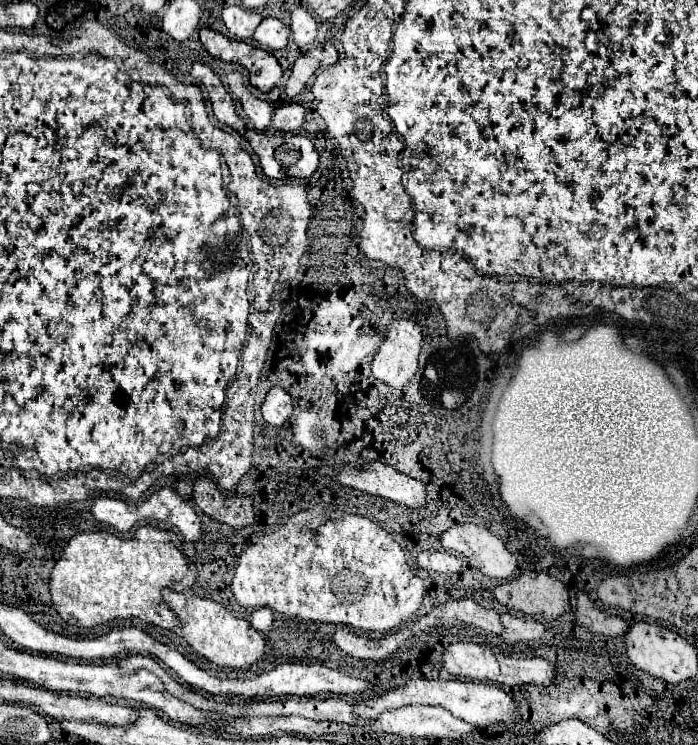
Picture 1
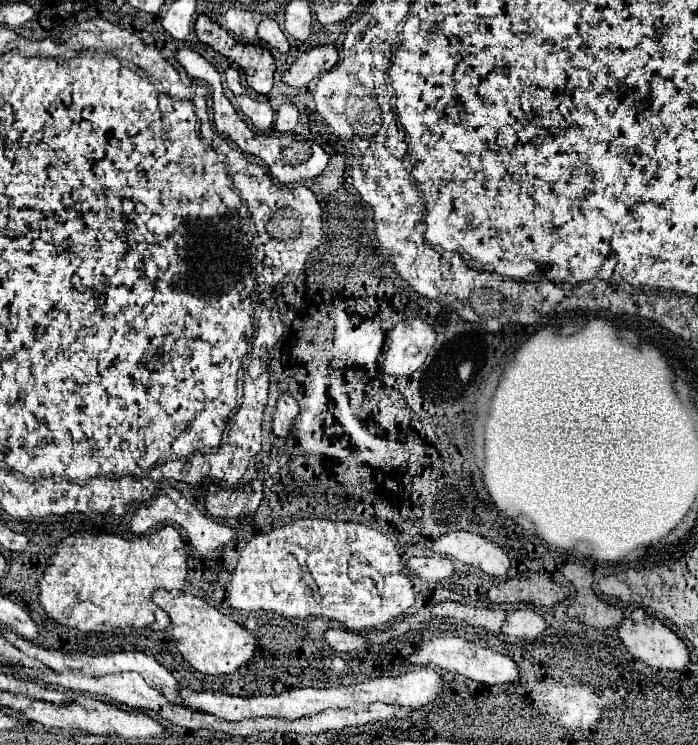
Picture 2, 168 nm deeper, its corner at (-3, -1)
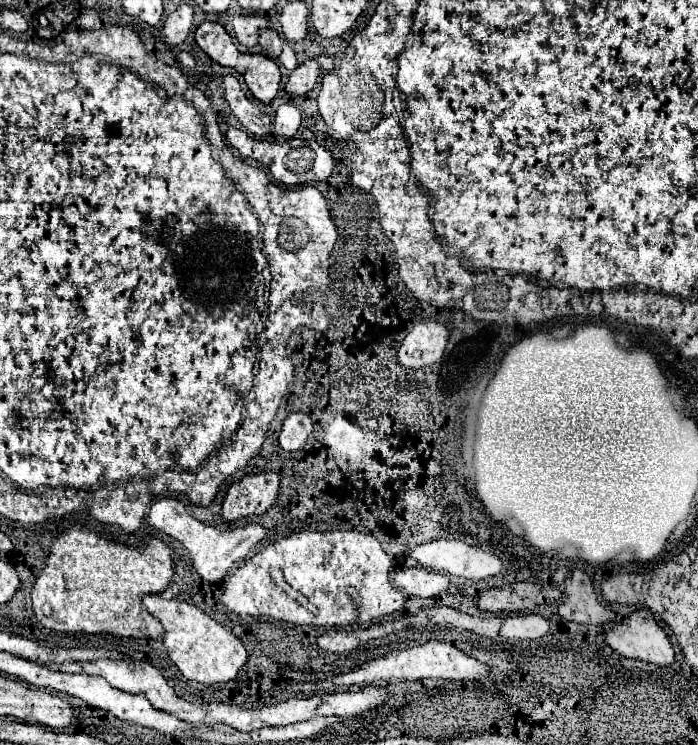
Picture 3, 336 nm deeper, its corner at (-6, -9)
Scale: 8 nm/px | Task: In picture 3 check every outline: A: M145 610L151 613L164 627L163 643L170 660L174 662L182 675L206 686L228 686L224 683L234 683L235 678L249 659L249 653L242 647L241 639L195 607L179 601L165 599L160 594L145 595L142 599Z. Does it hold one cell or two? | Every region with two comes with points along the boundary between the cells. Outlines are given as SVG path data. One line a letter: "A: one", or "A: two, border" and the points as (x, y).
A: one

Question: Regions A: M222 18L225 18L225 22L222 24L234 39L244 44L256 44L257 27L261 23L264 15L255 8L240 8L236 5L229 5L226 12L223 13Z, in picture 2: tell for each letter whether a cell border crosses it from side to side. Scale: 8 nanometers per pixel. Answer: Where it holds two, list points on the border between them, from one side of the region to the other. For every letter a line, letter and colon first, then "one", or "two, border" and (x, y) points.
A: one

